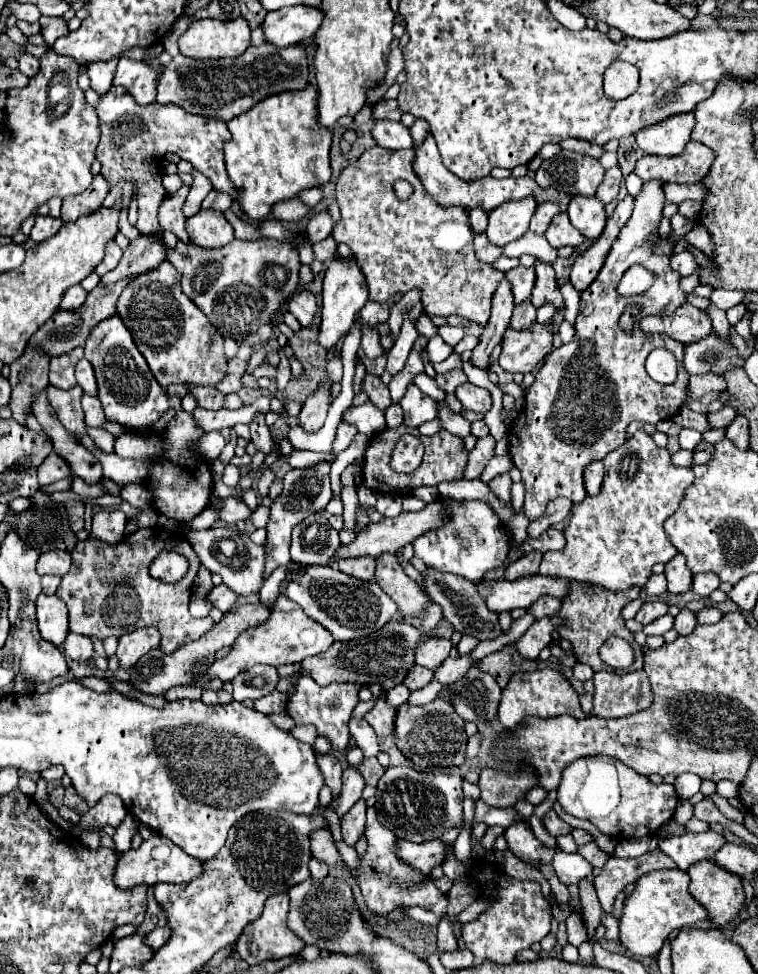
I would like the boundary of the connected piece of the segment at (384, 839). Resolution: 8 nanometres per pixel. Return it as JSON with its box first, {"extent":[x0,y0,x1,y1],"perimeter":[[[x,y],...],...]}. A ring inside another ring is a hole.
{"extent":[352,806,448,916],"perimeter":[[[372,806],[368,808],[368,824],[366,824],[364,836],[368,840],[368,850],[364,856],[360,856],[362,860],[360,870],[358,872],[352,870],[352,872],[358,878],[358,886],[372,912],[382,916],[382,914],[390,914],[398,906],[420,906],[420,908],[432,910],[436,916],[446,914],[448,898],[432,884],[432,878],[420,876],[418,872],[412,872],[412,868],[404,868],[404,864],[400,864],[400,860],[392,856],[396,836],[376,820],[376,812]]]}

